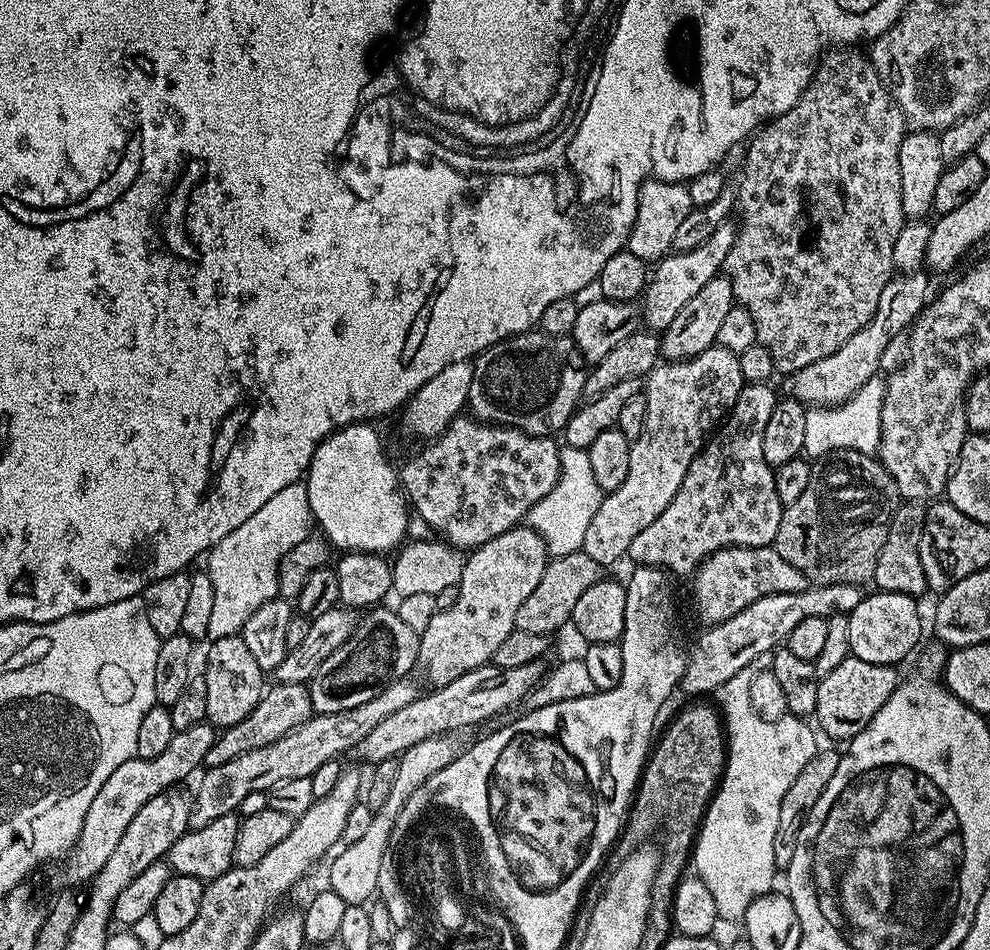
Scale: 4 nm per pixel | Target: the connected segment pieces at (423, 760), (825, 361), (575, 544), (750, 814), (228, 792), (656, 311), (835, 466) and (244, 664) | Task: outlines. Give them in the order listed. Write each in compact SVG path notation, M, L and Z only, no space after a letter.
M435 736L426 738L426 742L418 742L418 746L410 746L398 758L398 774L391 783L390 794L377 812L372 813L370 826L362 834L362 839L353 844L345 844L331 857L332 865L328 868L327 887L334 894L338 894L347 905L367 905L378 892L378 870L382 870L382 854L386 854L386 846L390 842L390 830L394 830L394 822L400 820L402 806L406 806L406 798L410 794L420 791L420 787L427 782L438 770L442 770L451 760L455 760L458 752L452 749L448 738Z
M927 271L893 275L888 281L882 298L878 298L878 310L874 318L858 334L854 334L841 348L834 350L830 358L822 358L802 370L791 373L788 388L793 397L805 406L835 406L845 404L859 388L866 386L872 376L881 371L880 363L886 348L897 338L903 337L916 322L930 300Z
M563 445L560 450L560 478L551 488L550 494L546 494L528 512L527 525L539 533L551 557L581 551L586 531L603 497L604 493L595 481L587 451Z
M765 657L754 658L750 666L742 666L742 670L738 670L738 674L730 678L730 682L720 687L718 711L726 729L724 775L720 777L720 787L716 789L716 795L708 803L694 841L695 875L700 877L706 890L710 890L714 906L718 906L720 920L724 922L743 921L754 898L773 891L775 884L772 883L778 875L774 862L774 833L778 830L778 810L782 810L782 798L786 798L786 790L790 790L794 778L798 778L806 762L810 762L810 758L814 758L818 750L817 733L807 719L789 714L774 722L766 722L766 718L762 718L756 713L754 706L750 706L750 682L754 674L765 671L765 668Z
M411 679L396 680L386 686L370 702L362 702L362 706L354 706L354 710L342 710L334 714L313 714L304 724L282 738L278 738L270 746L262 746L258 750L250 750L246 754L236 756L222 766L207 769L196 788L196 800L191 801L188 810L189 829L210 826L214 818L233 815L240 803L254 791L267 792L277 782L286 782L290 778L306 778L311 776L322 762L343 757L343 752L351 753L358 742L384 721L389 714L402 710L410 702L414 702L418 689L411 684Z
M726 222L718 226L718 230L714 230L714 234L710 234L706 242L702 242L702 246L685 252L672 252L655 265L648 286L642 293L642 320L649 329L668 328L682 306L686 306L686 302L690 302L690 298L694 298L694 294L698 294L698 290L702 290L702 286L710 282L710 278L721 275L726 254L730 254L730 246L736 237L736 230L735 223Z
M834 450L830 454L819 457L812 464L812 477L810 478L810 486L806 486L806 490L798 497L798 502L787 505L782 514L782 522L778 522L778 534L774 541L774 547L778 554L782 554L782 558L786 558L786 562L790 562L790 566L798 566L798 570L802 570L802 574L813 585L818 584L858 584L867 585L874 574L874 566L878 562L878 554L882 550L882 542L886 542L886 534L890 526L890 518L894 514L894 510L902 503L902 497L898 486L894 482L894 478L884 468L876 456L867 456L858 450Z
M243 635L213 640L210 647L208 665L202 668L202 675L206 678L207 723L223 730L242 722L242 718L246 718L246 714L258 706L260 697L266 691L266 674L258 662L254 662L254 654L250 654Z

